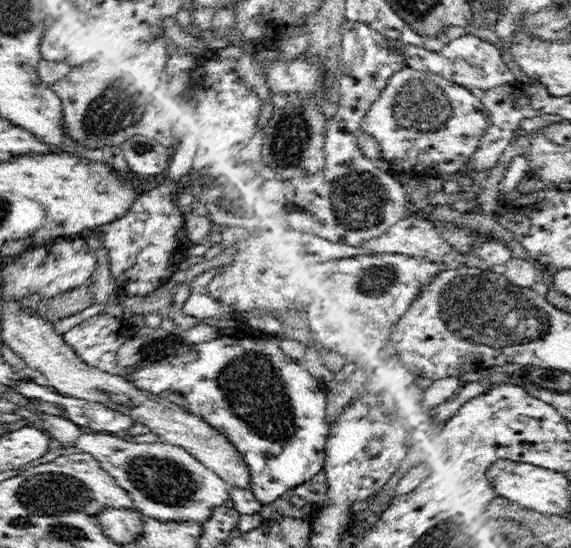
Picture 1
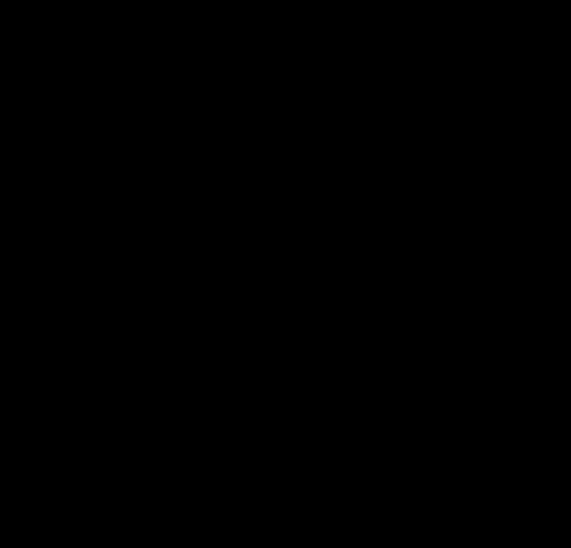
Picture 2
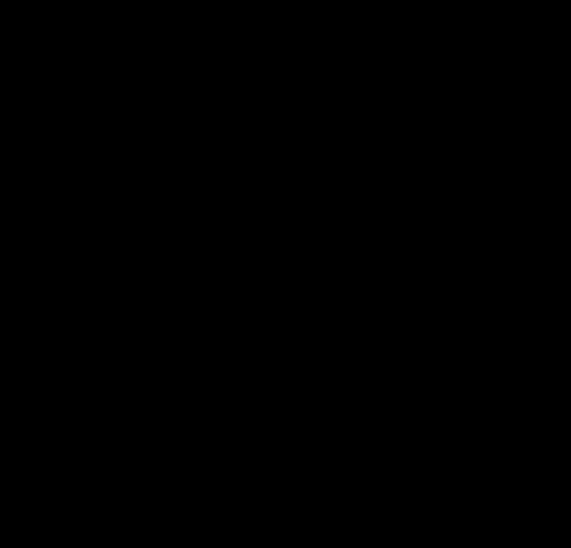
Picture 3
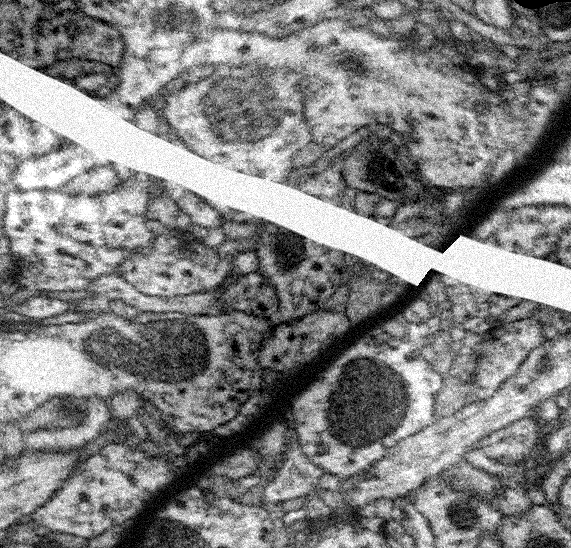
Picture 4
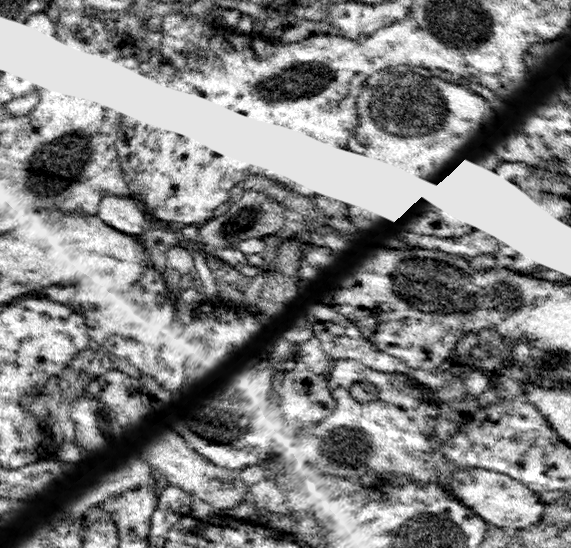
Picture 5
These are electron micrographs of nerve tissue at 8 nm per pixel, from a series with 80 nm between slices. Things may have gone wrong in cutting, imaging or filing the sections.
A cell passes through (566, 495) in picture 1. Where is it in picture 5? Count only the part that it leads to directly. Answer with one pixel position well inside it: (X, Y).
(399, 437)

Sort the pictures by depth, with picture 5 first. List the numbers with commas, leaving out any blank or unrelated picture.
5, 4, 1

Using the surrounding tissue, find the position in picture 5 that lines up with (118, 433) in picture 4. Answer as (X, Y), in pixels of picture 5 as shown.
(504, 380)

